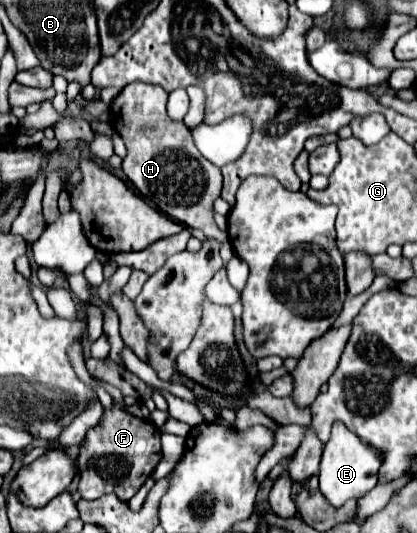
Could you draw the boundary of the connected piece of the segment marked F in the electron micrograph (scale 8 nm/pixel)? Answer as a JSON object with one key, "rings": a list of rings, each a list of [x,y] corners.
{"rings":[[[113,401],[111,409],[105,409],[103,419],[87,429],[87,435],[79,445],[77,471],[83,499],[99,499],[107,493],[115,493],[119,499],[129,501],[161,461],[159,437],[161,431],[153,427],[151,421],[139,421],[139,417],[133,417],[131,413],[123,413],[123,407]]]}

